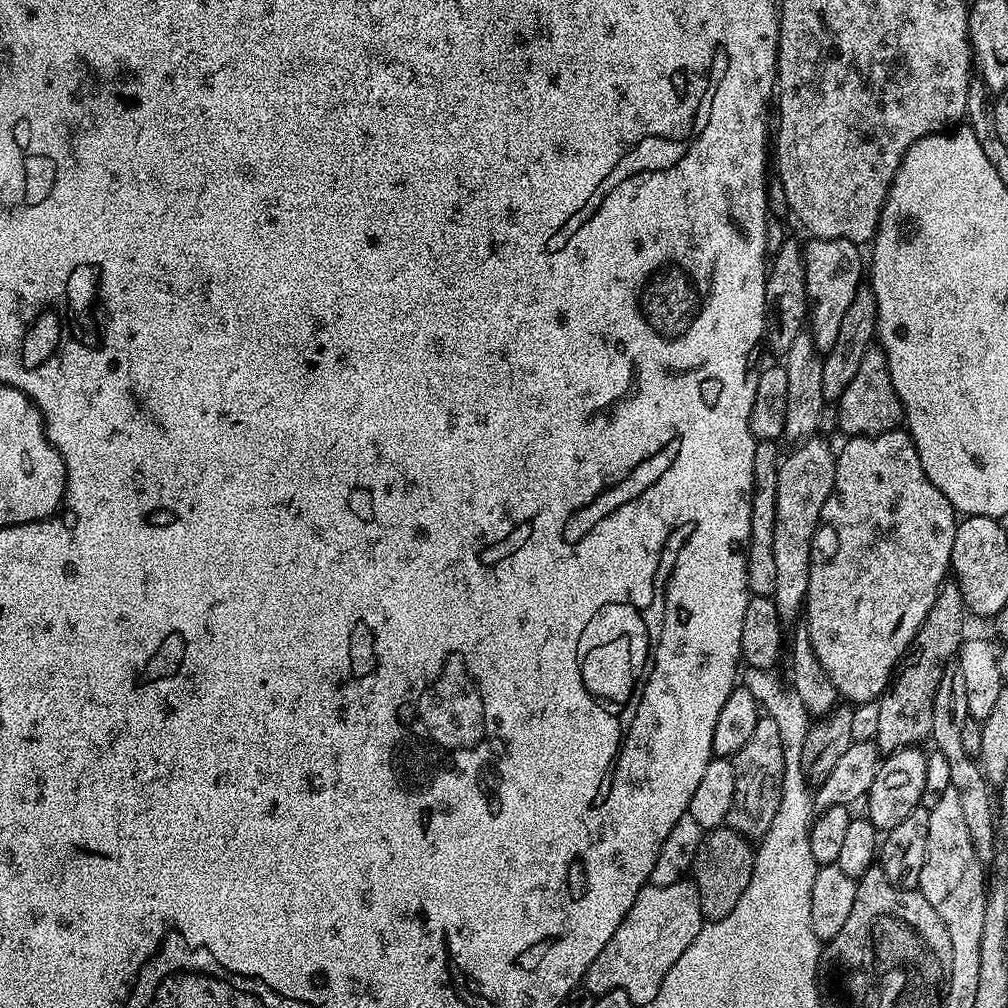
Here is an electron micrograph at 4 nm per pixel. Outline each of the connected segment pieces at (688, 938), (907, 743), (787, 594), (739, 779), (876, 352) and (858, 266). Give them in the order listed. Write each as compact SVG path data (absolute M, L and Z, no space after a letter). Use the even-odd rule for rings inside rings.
M684 878L670 886L645 884L638 898L634 898L634 906L630 906L626 918L622 918L618 930L614 930L614 938L602 946L602 954L598 954L588 967L583 987L595 997L615 988L626 990L634 1006L643 1006L658 994L658 986L662 986L666 970L682 958L682 950L698 938L705 923L695 884Z
M946 582L940 587L938 598L934 598L934 606L930 606L930 614L926 614L926 622L922 622L922 626L918 630L918 634L912 640L912 646L904 654L903 660L900 661L889 685L885 688L878 701L878 734L874 741L881 753L887 754L889 752L897 752L903 748L911 748L913 746L923 745L923 740L927 741L932 734L932 723L934 722L934 694L938 694L938 682L942 682L942 674L946 671L949 664L957 659L960 651L960 646L966 639L966 632L964 632L964 616L966 617L966 609L964 607L964 599L962 598L962 590L960 585L955 582Z
M819 435L808 437L795 445L792 453L781 459L776 470L778 478L778 510L774 522L775 585L772 600L778 606L781 620L801 619L808 599L812 557L812 539L816 527L821 527L824 507L834 490L836 452L827 439Z
M767 714L759 717L754 734L731 757L731 762L736 767L736 781L734 802L726 821L727 827L749 838L762 837L766 830L770 830L770 822L774 822L774 814L778 811L784 773L782 738L778 738L778 726L774 723L774 718Z
M873 346L862 354L862 363L858 366L858 374L854 374L850 386L840 395L836 404L839 431L845 437L877 436L883 432L897 431L905 423L904 407L894 390L894 382L890 378L890 366L886 362L886 354Z
M809 239L803 245L804 265L806 266L806 294L810 309L807 327L812 333L814 346L821 354L829 352L838 338L838 329L850 301L862 286L860 275L865 275L866 260L860 257L861 249L849 240Z

